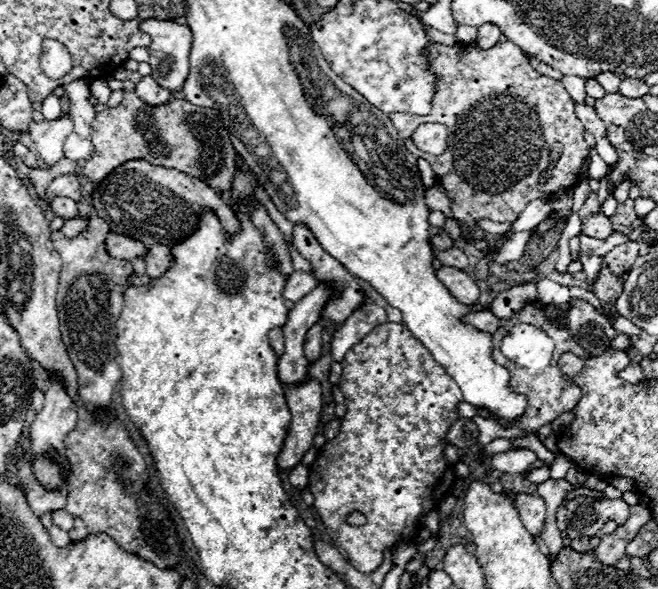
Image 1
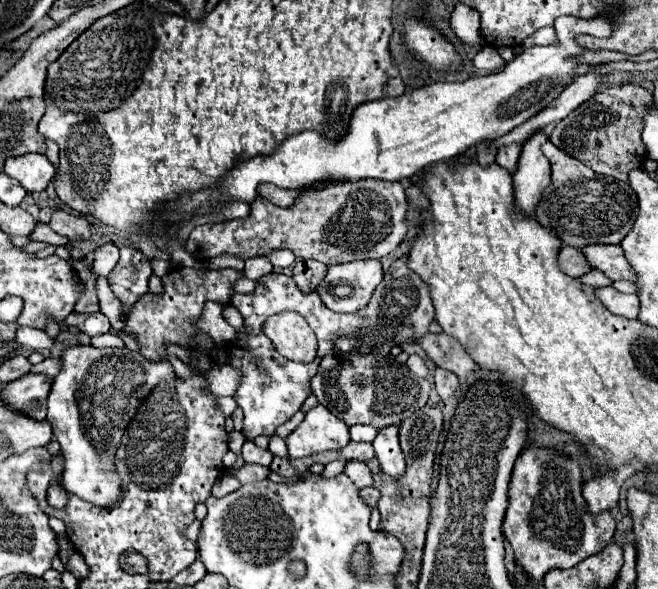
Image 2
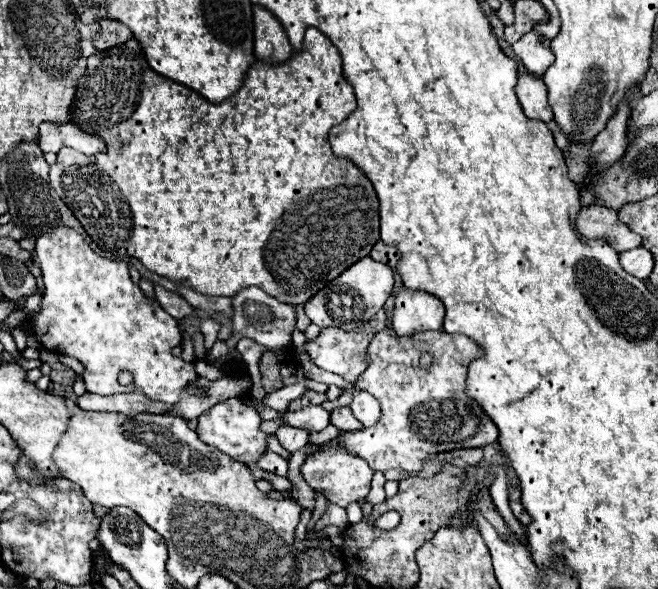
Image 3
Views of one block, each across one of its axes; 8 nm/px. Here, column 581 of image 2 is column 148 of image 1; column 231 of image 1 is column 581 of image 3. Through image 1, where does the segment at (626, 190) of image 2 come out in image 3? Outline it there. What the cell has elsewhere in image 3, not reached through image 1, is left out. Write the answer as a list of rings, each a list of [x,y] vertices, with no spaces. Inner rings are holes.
[[[602,204],[582,206],[576,216],[576,228],[586,238],[606,240],[616,252],[638,248],[642,242],[638,234],[634,234],[626,224],[618,220],[616,210]]]

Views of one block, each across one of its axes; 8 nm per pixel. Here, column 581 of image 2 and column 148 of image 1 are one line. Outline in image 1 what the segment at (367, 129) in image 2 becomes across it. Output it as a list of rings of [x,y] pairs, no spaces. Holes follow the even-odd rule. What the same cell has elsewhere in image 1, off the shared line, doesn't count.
[[[148,18],[144,22],[140,22],[140,30],[144,30],[150,36],[150,46],[146,48],[150,54],[150,68],[152,68],[152,78],[156,78],[156,84],[168,92],[180,92],[184,86],[184,80],[188,78],[190,72],[190,64],[188,64],[188,56],[190,56],[190,46],[192,46],[192,32],[188,26],[184,24],[176,24],[174,20],[154,20]]]

